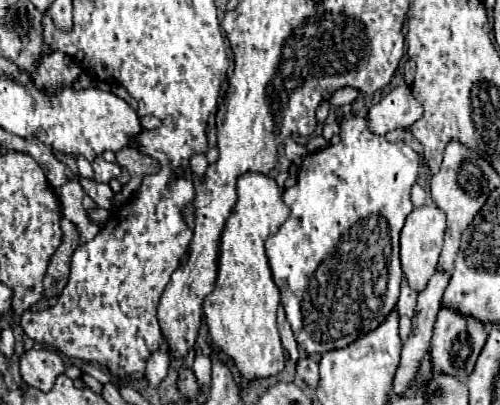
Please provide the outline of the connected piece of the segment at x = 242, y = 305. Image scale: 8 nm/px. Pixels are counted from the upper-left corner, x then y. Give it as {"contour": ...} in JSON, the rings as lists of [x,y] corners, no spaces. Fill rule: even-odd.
{"contour":[[[243,173],[237,179],[237,203],[233,207],[233,213],[225,221],[223,233],[221,233],[221,245],[219,245],[219,271],[213,293],[209,293],[203,301],[203,313],[209,327],[209,333],[215,341],[215,345],[225,351],[237,365],[237,369],[247,379],[259,379],[277,375],[285,367],[283,357],[283,345],[277,331],[277,309],[279,309],[279,289],[273,283],[271,269],[265,255],[265,241],[269,235],[273,235],[281,223],[289,217],[291,209],[283,203],[283,191],[277,185],[277,181],[271,175],[263,173]]]}

